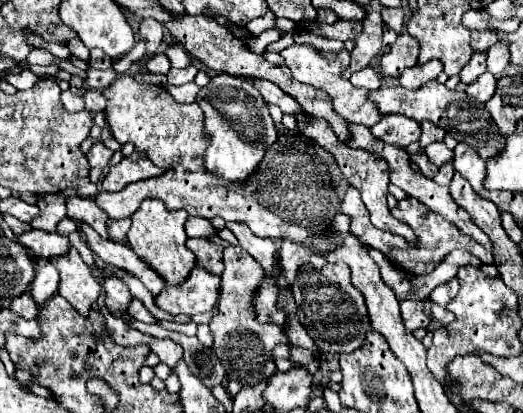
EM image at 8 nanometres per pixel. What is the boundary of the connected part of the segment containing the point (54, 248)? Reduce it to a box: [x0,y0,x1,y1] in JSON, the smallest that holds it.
[17,229,68,256]

